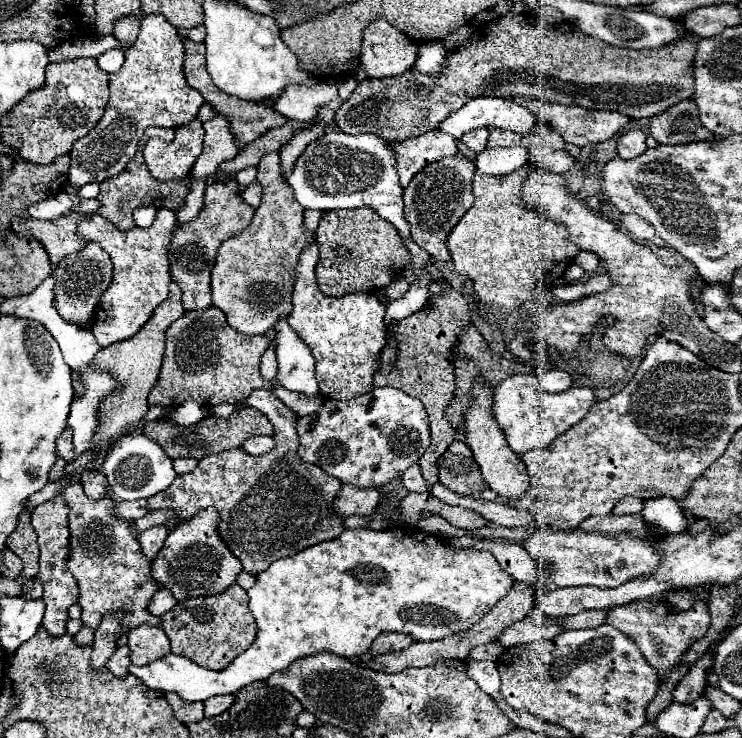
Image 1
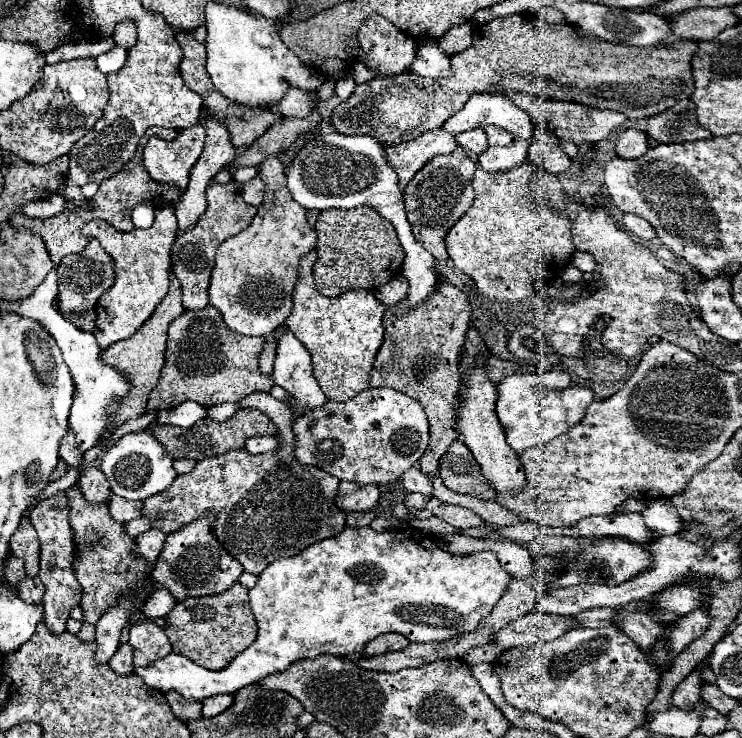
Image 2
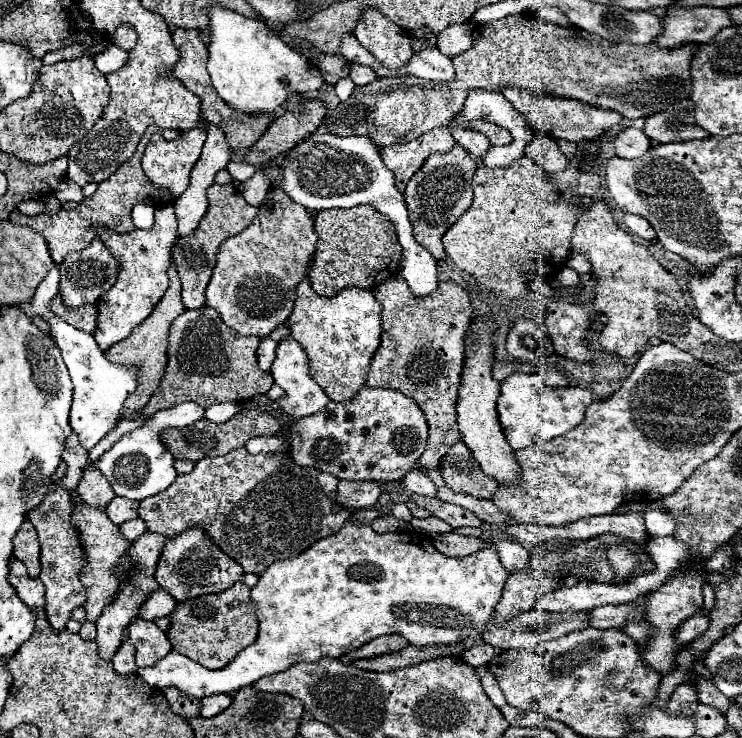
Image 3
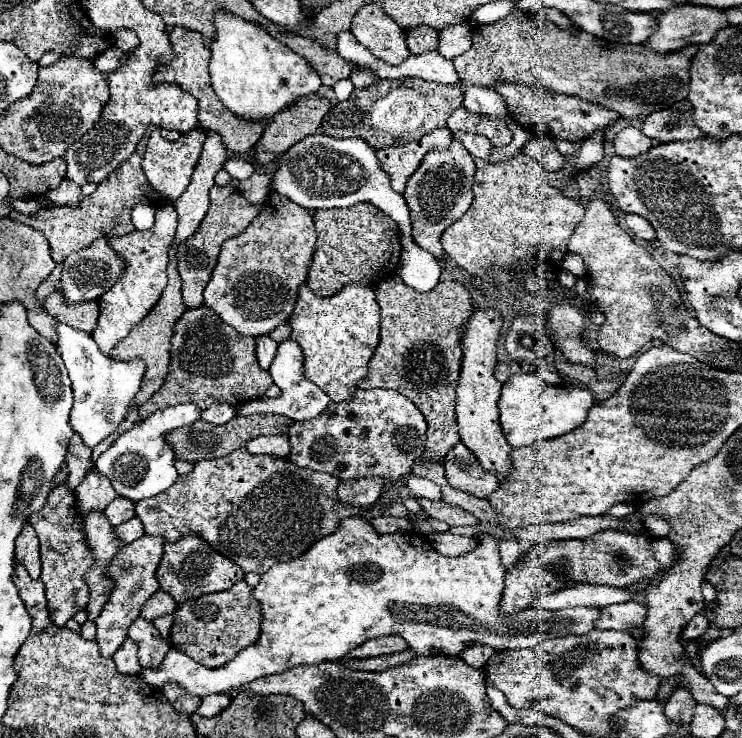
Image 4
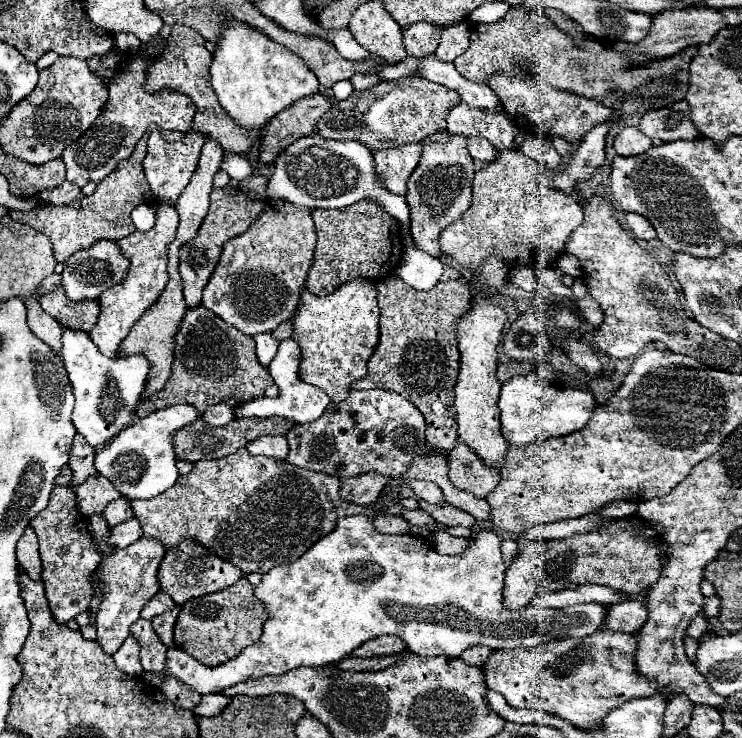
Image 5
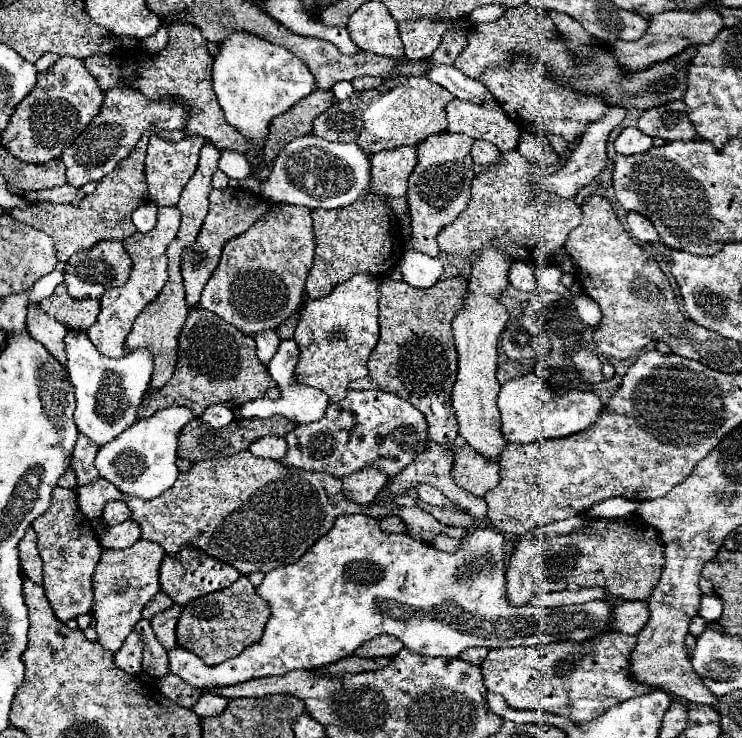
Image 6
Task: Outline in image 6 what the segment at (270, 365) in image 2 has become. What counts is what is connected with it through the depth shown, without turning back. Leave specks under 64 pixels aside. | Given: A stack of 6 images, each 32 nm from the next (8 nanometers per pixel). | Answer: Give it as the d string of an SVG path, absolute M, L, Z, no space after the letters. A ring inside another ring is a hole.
M266 330L266 332L256 334L254 340L256 340L256 346L258 346L258 348L256 348L256 354L258 354L260 362L262 362L264 366L268 366L268 360L272 360L272 356L274 356L278 344L280 344L280 338L276 336L276 332Z

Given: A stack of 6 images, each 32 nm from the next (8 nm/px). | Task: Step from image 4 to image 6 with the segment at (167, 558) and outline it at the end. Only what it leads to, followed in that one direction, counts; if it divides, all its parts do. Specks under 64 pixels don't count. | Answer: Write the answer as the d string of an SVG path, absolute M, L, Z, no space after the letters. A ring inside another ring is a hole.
M182 548L176 556L166 556L160 566L160 586L176 604L184 606L190 600L224 590L226 586L232 586L240 578L240 572L232 568L226 562L212 560L212 556L204 556L204 552L196 552L196 548Z

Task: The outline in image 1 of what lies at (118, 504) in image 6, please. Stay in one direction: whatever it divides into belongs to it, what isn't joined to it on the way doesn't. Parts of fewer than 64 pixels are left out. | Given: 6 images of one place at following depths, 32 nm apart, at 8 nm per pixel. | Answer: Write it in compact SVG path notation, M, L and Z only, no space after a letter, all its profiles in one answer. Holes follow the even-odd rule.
M114 498L116 502L116 516L126 518L126 520L138 520L148 514L148 500L134 500L134 502L124 502L120 498Z

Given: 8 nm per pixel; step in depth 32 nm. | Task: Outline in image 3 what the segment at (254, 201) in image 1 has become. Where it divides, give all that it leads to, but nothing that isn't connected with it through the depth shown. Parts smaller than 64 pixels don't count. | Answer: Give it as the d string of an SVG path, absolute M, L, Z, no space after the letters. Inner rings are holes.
M256 171L252 178L240 184L239 190L247 203L253 206L260 206L264 203L269 187L268 178L261 171Z

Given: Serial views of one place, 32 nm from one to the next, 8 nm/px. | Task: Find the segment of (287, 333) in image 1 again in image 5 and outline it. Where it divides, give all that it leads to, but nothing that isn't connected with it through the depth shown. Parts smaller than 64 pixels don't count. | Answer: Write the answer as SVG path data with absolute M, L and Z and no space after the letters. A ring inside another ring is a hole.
M294 340L280 342L278 354L274 356L274 360L268 366L268 372L272 374L274 382L280 388L280 396L278 398L256 398L252 402L246 402L244 406L237 406L234 409L235 416L238 418L250 418L250 416L260 416L260 418L266 418L266 416L284 416L284 418L290 418L294 422L312 422L312 420L320 418L324 414L326 406L330 404L330 398L320 388L310 386L310 384L306 384L300 378L300 360L302 360L302 354L300 354L300 348L298 348L298 344Z

